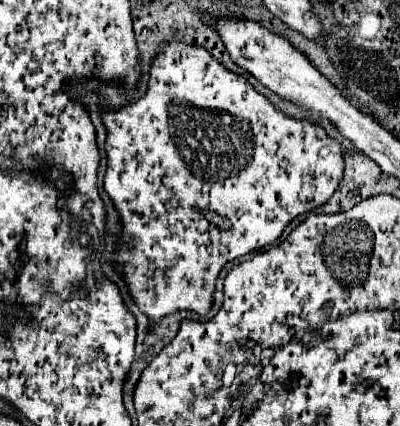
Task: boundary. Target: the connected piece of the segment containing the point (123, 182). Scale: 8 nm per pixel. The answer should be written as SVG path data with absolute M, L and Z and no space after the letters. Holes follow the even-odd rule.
M168 43L166 47L162 47L158 59L152 63L150 85L148 85L148 93L144 95L144 99L138 99L136 103L126 105L114 113L102 115L102 121L108 129L108 139L106 139L108 169L106 169L106 177L104 177L104 189L112 197L114 205L122 217L122 223L124 223L124 245L118 247L118 253L114 259L118 265L122 265L120 271L126 277L126 283L128 283L132 297L134 297L134 303L150 319L160 319L160 317L180 311L180 309L194 309L200 315L208 313L212 299L214 299L214 285L216 285L216 281L212 281L212 275L216 273L214 277L218 277L218 273L222 271L222 267L228 261L232 261L236 257L244 257L252 251L258 251L258 249L274 243L282 235L284 227L300 213L322 207L332 197L332 193L344 173L340 143L330 139L322 127L312 125L312 123L298 123L298 121L286 117L282 111L274 109L264 95L256 93L252 89L252 85L246 81L246 77L222 67L206 49L184 45L184 43ZM184 159L206 159L206 175L196 175L192 171L190 163L186 163Z

